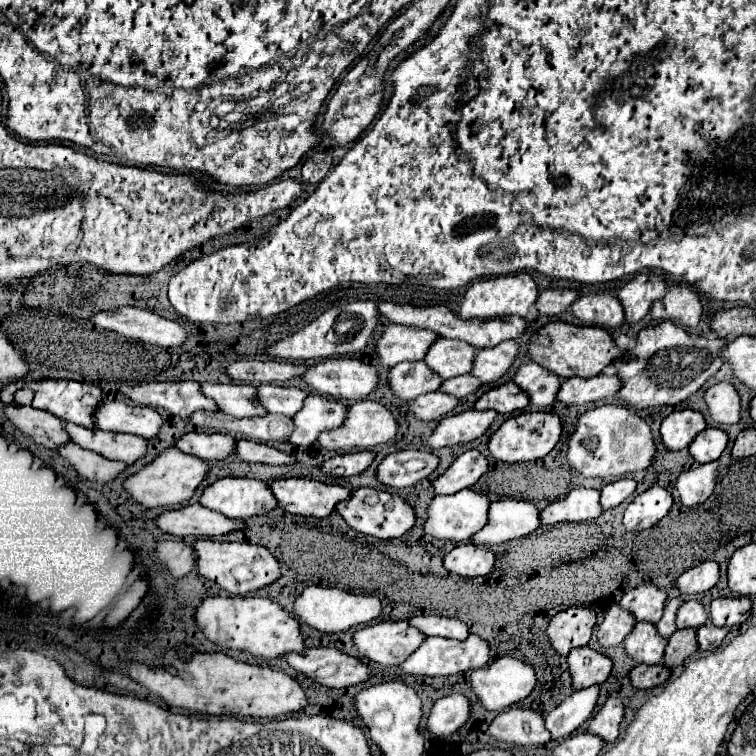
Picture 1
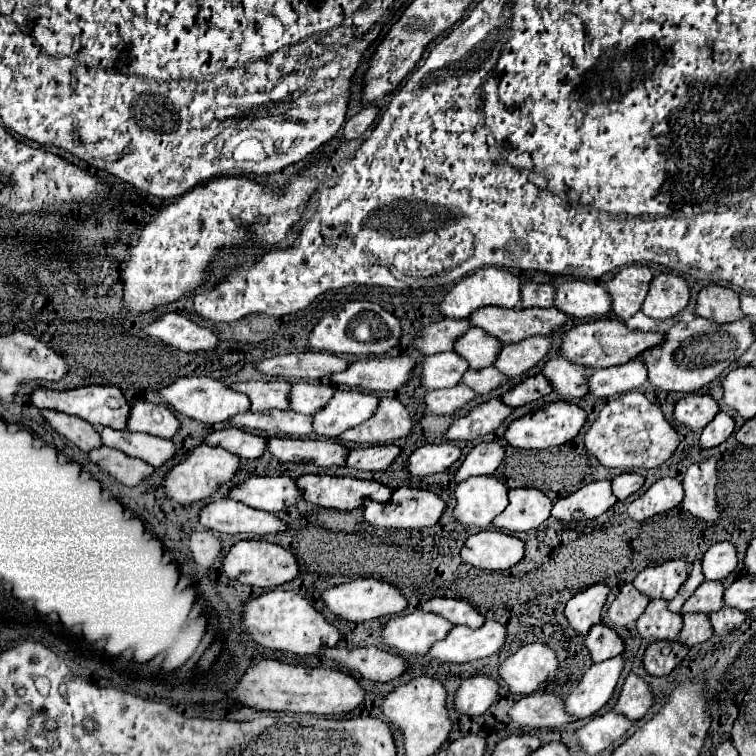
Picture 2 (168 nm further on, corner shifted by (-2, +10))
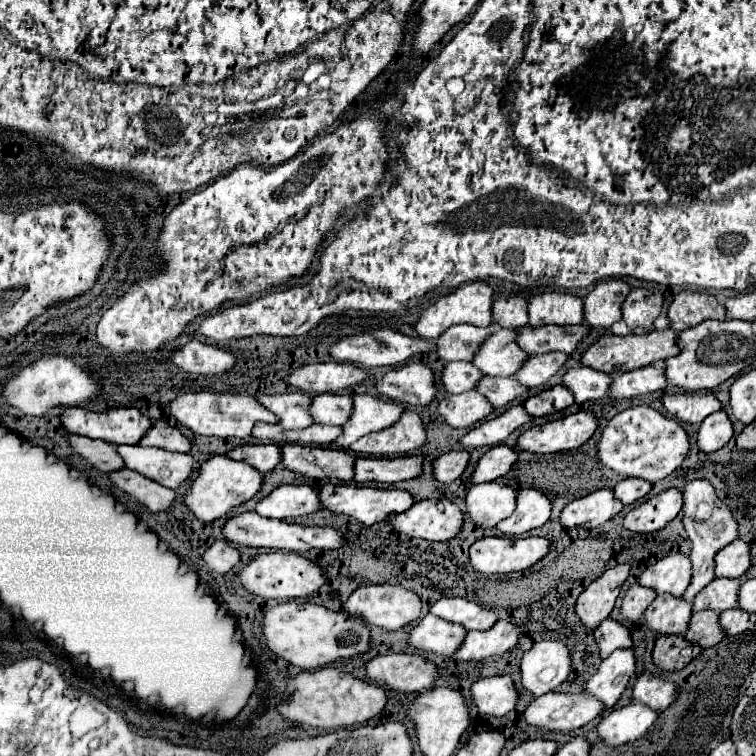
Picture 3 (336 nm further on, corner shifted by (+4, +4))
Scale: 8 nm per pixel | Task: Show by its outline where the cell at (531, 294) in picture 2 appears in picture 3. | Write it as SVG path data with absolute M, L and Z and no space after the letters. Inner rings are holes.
M500 296L492 304L492 320L502 328L522 328L528 324L526 300L520 296Z

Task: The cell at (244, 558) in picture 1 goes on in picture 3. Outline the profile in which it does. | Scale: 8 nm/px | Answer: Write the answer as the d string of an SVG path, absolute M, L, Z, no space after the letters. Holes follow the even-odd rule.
M270 552L256 556L250 564L244 566L240 574L242 584L260 598L272 598L278 602L286 602L292 598L306 598L316 592L326 582L326 572L318 562L304 558L300 554L286 554L286 552Z

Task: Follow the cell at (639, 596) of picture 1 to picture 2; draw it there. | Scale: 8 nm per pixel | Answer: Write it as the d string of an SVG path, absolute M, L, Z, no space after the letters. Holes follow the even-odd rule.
M672 560L656 568L646 568L634 578L634 588L650 600L672 600L688 578L688 566L682 560Z

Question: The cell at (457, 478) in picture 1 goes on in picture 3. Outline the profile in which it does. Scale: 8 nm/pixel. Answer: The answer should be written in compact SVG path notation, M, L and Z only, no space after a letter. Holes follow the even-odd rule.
M494 446L490 448L478 462L474 474L472 474L472 484L480 482L492 482L504 474L510 472L514 462L518 460L518 454L510 446Z

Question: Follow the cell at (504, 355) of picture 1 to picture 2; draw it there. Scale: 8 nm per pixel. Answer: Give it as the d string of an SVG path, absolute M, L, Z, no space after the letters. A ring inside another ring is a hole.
M530 336L516 344L504 344L494 366L508 376L520 376L534 364L538 364L550 350L550 340L546 336Z

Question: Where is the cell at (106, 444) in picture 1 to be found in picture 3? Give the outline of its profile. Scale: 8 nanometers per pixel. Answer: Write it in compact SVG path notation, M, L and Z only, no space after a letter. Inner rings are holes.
M138 444L118 446L116 450L120 452L126 468L136 470L146 478L160 482L162 486L168 486L172 490L184 484L192 474L194 460L190 454L174 454L160 448L142 448Z

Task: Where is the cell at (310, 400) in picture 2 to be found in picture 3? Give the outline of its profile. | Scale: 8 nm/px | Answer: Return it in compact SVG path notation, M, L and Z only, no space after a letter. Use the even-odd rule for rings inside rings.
M318 394L312 398L312 416L318 424L344 426L352 416L352 394Z

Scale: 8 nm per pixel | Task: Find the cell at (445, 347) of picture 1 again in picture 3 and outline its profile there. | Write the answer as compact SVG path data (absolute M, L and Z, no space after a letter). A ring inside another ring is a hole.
M502 328L484 340L484 348L472 362L488 376L514 376L526 360L528 354L518 346L516 332Z

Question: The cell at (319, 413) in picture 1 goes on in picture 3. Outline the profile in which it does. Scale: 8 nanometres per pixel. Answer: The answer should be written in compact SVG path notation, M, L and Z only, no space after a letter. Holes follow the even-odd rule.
M370 394L354 396L354 414L348 424L344 424L344 436L336 440L338 448L348 450L350 444L360 440L370 432L382 432L384 428L394 426L404 412L402 404L386 402Z

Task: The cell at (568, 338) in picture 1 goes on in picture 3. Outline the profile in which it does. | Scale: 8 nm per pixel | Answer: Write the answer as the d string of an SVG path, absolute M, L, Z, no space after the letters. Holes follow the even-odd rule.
M666 328L666 330L654 330L648 334L628 334L628 336L602 336L598 342L594 342L584 354L582 354L582 364L606 374L616 374L616 372L630 372L642 366L648 366L656 360L666 360L672 358L680 352L678 346L678 330Z

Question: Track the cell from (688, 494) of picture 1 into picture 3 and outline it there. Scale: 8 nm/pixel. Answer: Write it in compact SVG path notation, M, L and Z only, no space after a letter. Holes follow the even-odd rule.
M694 480L686 486L682 510L684 510L686 532L694 544L692 552L690 552L694 574L692 574L692 582L690 582L688 590L684 592L684 600L694 600L696 594L716 578L714 576L714 556L724 546L728 546L730 542L734 542L738 538L738 522L732 516L732 510L716 496L716 492L708 480Z

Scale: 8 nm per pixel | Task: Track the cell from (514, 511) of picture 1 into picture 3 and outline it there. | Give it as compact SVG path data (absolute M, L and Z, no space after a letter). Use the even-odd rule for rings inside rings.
M524 488L518 492L518 506L514 514L502 520L496 528L506 536L518 536L540 528L550 518L550 500L536 488Z

